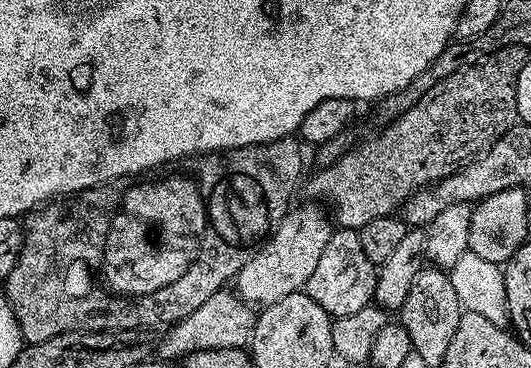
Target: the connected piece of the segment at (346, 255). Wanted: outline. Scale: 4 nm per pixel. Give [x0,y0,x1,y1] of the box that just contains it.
[305,228,376,318]

